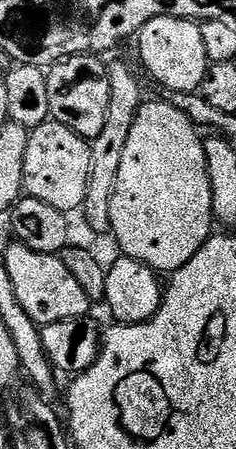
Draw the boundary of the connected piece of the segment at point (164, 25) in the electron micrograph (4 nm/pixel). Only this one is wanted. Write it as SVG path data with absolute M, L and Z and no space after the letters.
M165 16L154 18L154 22L146 22L146 26L142 26L138 34L139 40L140 60L144 63L145 70L164 87L164 90L199 93L210 61L197 21Z

